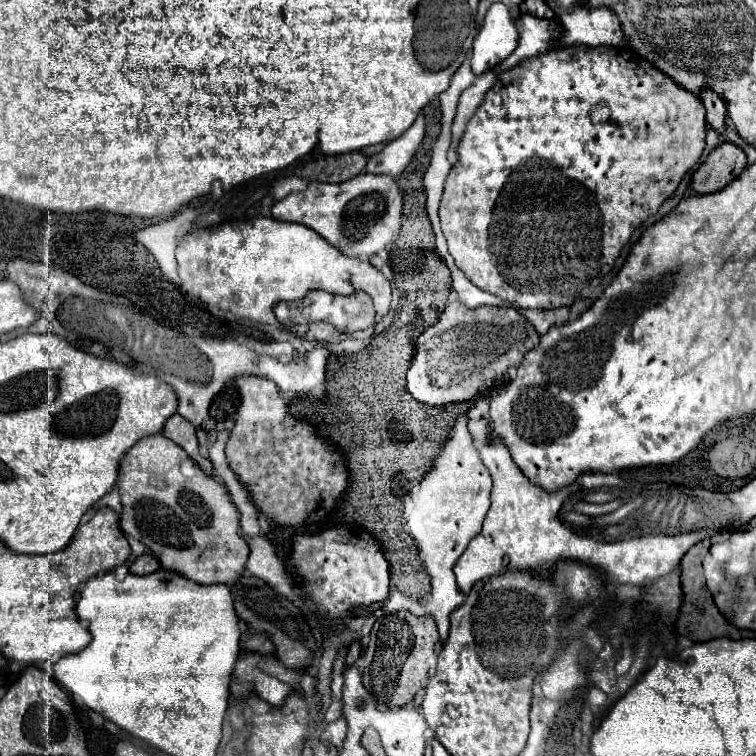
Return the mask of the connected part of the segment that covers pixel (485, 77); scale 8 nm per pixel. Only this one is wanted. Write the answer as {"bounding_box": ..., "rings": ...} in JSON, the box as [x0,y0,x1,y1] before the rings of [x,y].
{"bounding_box":[449,72,495,156],"rings":[[[487,72],[487,74],[481,74],[475,78],[475,82],[463,90],[461,98],[459,98],[459,106],[457,106],[457,114],[453,118],[453,144],[451,144],[451,150],[449,150],[449,156],[455,156],[455,146],[459,144],[459,138],[467,126],[467,120],[471,118],[471,114],[479,108],[479,104],[483,102],[487,90],[495,84],[495,74],[493,72]]]}

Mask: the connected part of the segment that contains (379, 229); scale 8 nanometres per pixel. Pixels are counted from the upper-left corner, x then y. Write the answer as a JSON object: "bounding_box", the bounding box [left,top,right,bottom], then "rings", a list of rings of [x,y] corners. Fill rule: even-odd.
{"bounding_box":[271,174,401,260],"rings":[[[359,174],[339,184],[309,182],[307,190],[275,202],[271,214],[275,220],[297,222],[315,230],[345,256],[369,260],[397,236],[401,226],[401,192],[393,178],[377,174]]]}

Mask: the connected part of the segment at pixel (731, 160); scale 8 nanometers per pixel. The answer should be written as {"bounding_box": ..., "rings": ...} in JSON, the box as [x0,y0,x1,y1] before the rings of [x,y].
{"bounding_box":[691,142,747,196],"rings":[[[723,142],[695,170],[691,188],[701,196],[723,190],[729,182],[733,182],[743,172],[745,166],[747,166],[745,152],[735,144]]]}

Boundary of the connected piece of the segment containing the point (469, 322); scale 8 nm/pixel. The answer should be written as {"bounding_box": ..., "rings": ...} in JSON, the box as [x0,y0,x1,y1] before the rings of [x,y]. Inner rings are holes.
{"bounding_box":[407,302,539,406],"rings":[[[453,302],[439,316],[439,322],[427,328],[419,340],[415,358],[407,372],[407,390],[411,396],[429,406],[443,406],[451,402],[465,402],[491,388],[497,378],[501,378],[511,366],[519,366],[525,352],[539,344],[537,330],[519,314],[515,308],[497,308],[497,306],[479,306],[469,310],[461,302]]]}

